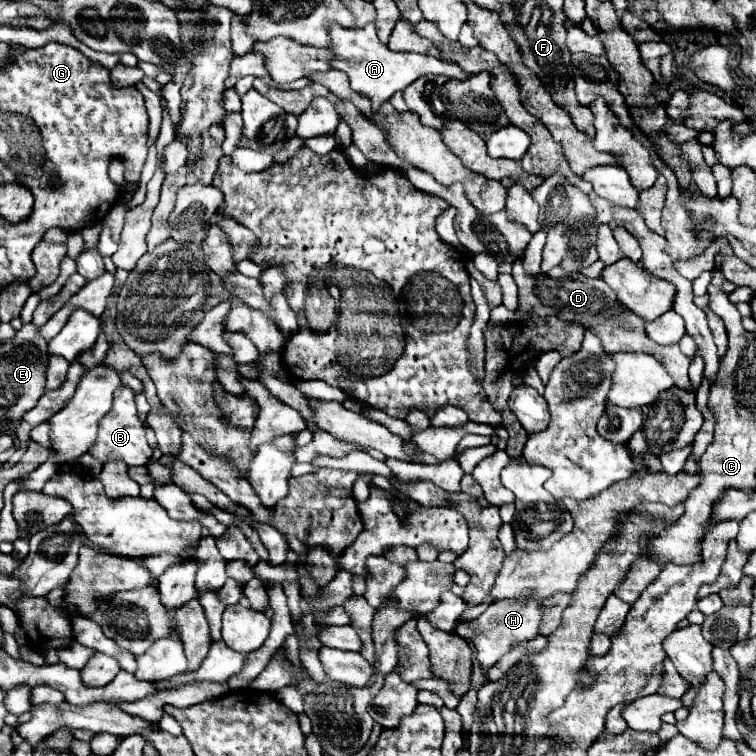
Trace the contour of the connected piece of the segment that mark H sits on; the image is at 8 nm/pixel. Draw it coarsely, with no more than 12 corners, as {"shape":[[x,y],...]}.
{"shape":[[500,600],[454,634],[488,670],[536,638],[540,600]]}

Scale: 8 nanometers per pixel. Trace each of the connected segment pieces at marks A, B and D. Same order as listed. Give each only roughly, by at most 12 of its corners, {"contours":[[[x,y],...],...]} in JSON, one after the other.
{"contours":[[[326,24],[332,68],[380,108],[420,76],[466,80],[458,64],[392,52],[374,24]],[[128,386],[114,392],[88,450],[144,466],[152,450]],[[512,266],[520,306],[490,323],[556,316],[592,328],[604,352],[648,352],[690,390],[690,358],[660,346],[604,280],[528,276]]]}

